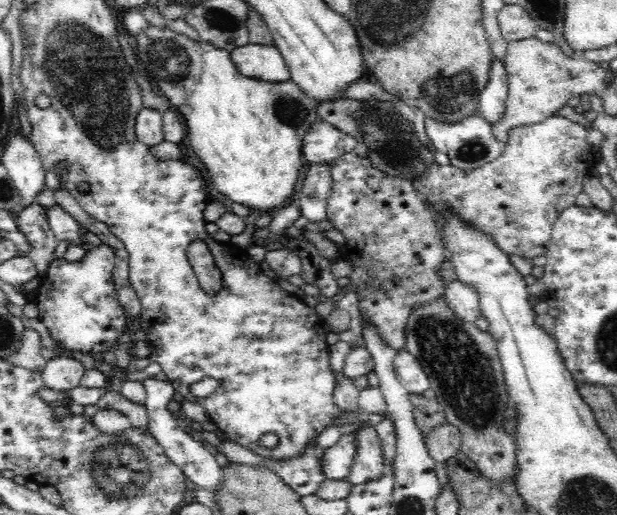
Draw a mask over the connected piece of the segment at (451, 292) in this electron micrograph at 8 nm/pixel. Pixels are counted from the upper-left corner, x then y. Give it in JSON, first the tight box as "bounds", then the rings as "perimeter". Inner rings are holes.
{"bounds":[444,279,481,322],"perimeter":[[[456,279],[446,285],[444,296],[454,315],[459,316],[463,322],[475,322],[481,315],[477,288]]]}

